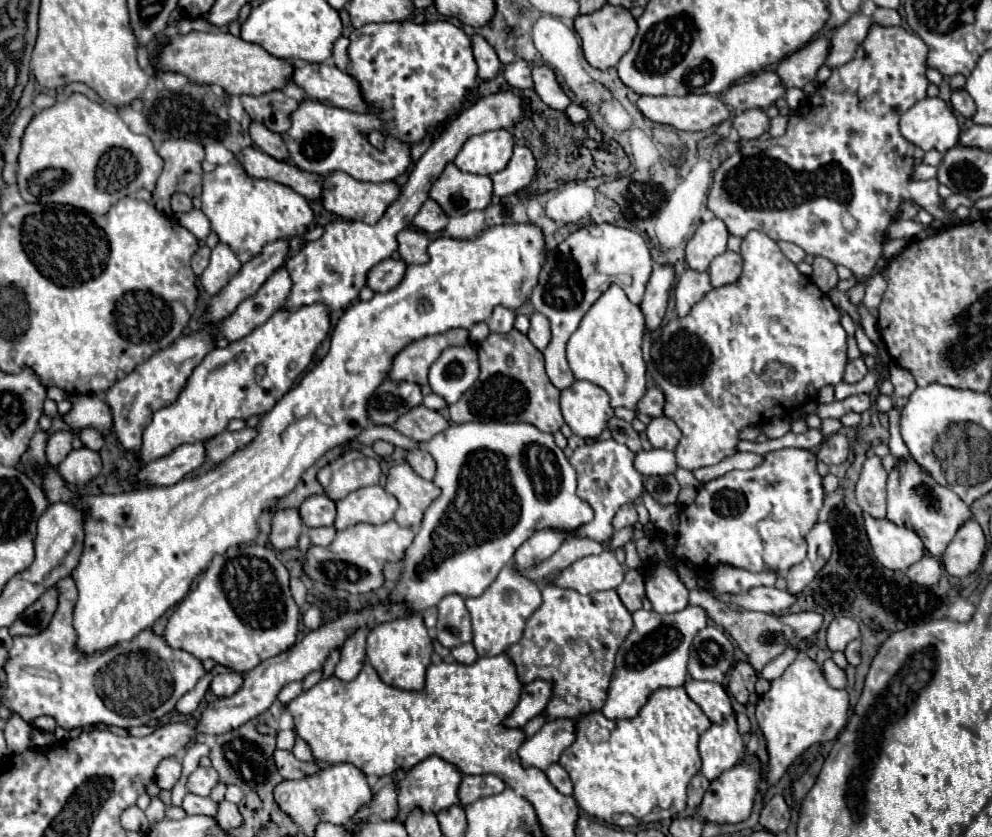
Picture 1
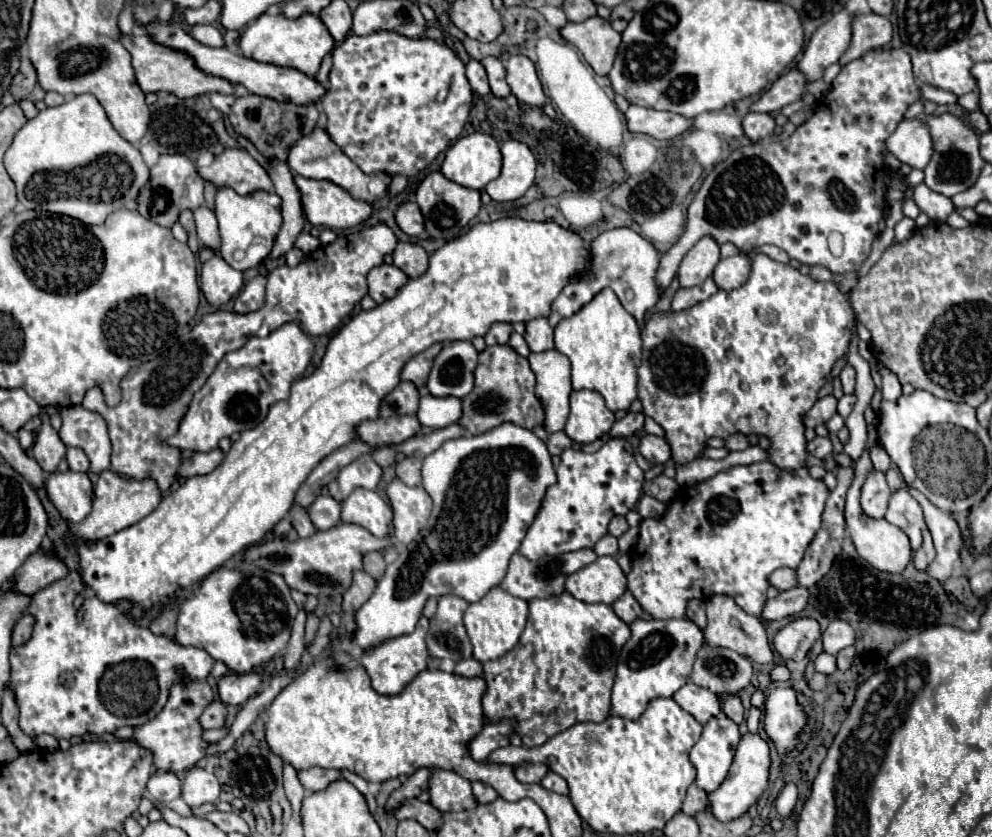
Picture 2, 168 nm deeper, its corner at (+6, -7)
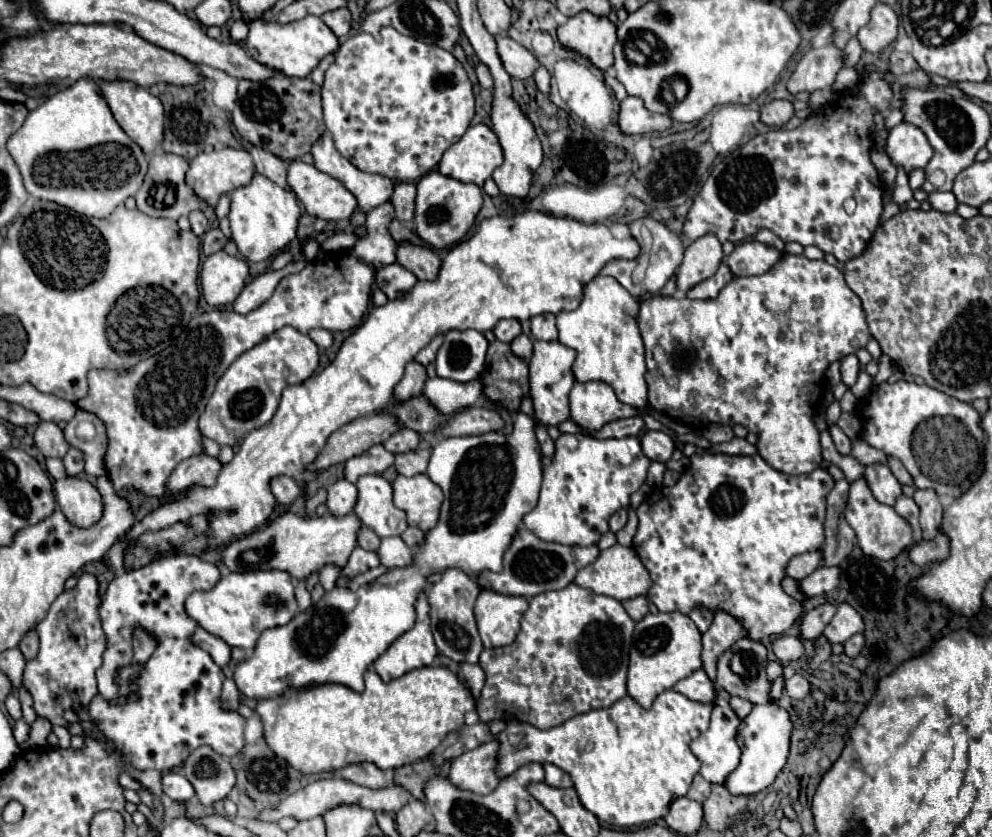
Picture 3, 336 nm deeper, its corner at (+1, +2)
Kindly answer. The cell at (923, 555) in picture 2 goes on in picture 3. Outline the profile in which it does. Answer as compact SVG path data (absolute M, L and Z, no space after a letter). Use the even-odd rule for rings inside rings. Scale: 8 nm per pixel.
M915 490L915 502L921 508L921 528L923 528L923 540L933 540L941 530L943 520L943 506L935 492L931 490Z

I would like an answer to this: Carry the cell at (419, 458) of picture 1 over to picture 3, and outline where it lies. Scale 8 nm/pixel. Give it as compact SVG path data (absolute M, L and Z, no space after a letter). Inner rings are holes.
M423 448L405 452L405 454L397 454L395 456L395 468L403 476L425 474L427 464L429 464L429 456L431 456L431 452L429 450L423 450Z

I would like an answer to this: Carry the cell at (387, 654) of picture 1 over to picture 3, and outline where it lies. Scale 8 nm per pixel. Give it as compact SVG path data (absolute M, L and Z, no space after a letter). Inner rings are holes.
M421 592L417 598L417 622L415 626L401 634L375 662L373 668L383 682L401 678L409 670L429 666L437 654L431 626L429 626L429 600Z

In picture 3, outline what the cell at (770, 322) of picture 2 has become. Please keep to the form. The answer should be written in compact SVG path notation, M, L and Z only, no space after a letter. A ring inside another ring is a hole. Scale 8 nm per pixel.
M783 254L781 260L767 270L761 276L747 276L747 278L733 278L715 300L675 300L669 296L655 296L641 302L639 310L639 330L645 342L645 354L647 354L647 374L645 382L649 386L649 406L677 418L691 426L705 426L705 424L717 424L727 422L729 426L741 424L749 432L755 432L759 436L757 450L767 464L771 464L775 470L785 474L807 474L813 472L821 464L821 446L819 446L819 430L813 422L813 408L817 406L821 392L823 392L823 374L827 366L835 360L843 360L847 354L855 354L859 348L865 348L869 340L869 328L865 322L865 312L861 308L859 296L847 286L843 272L837 266L827 264L825 260L809 260L805 256L793 256Z

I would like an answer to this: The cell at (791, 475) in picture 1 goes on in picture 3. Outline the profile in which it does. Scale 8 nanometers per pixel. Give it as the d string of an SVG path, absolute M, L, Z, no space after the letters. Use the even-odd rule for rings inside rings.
M697 452L691 456L691 464L689 468L683 472L683 476L677 480L675 486L667 488L655 488L645 502L641 502L641 506L637 508L637 516L639 516L639 526L637 526L637 534L633 538L633 550L637 552L637 556L641 558L641 562L645 564L645 568L649 570L651 576L651 588L647 592L647 600L653 602L659 612L683 612L689 614L691 608L695 608L695 604L703 604L709 610L725 610L731 616L735 616L737 620L743 622L743 626L749 630L749 638L751 640L763 640L769 636L781 636L785 634L785 630L789 630L793 626L793 622L801 616L801 604L787 596L781 588L781 580L785 576L785 564L797 556L797 554L805 554L805 552L815 552L823 546L823 522L825 522L825 498L831 492L835 480L833 476L823 470L823 468L815 468L811 474L801 474L801 476L789 476L783 474L775 468L771 468L759 454L753 456L729 456L729 454L707 454L707 452Z

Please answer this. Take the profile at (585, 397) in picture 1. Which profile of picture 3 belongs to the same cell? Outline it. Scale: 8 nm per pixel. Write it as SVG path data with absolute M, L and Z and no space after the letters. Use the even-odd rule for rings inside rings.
M575 382L569 400L571 420L585 430L601 430L613 420L637 414L635 408L623 404L613 388L603 382Z

